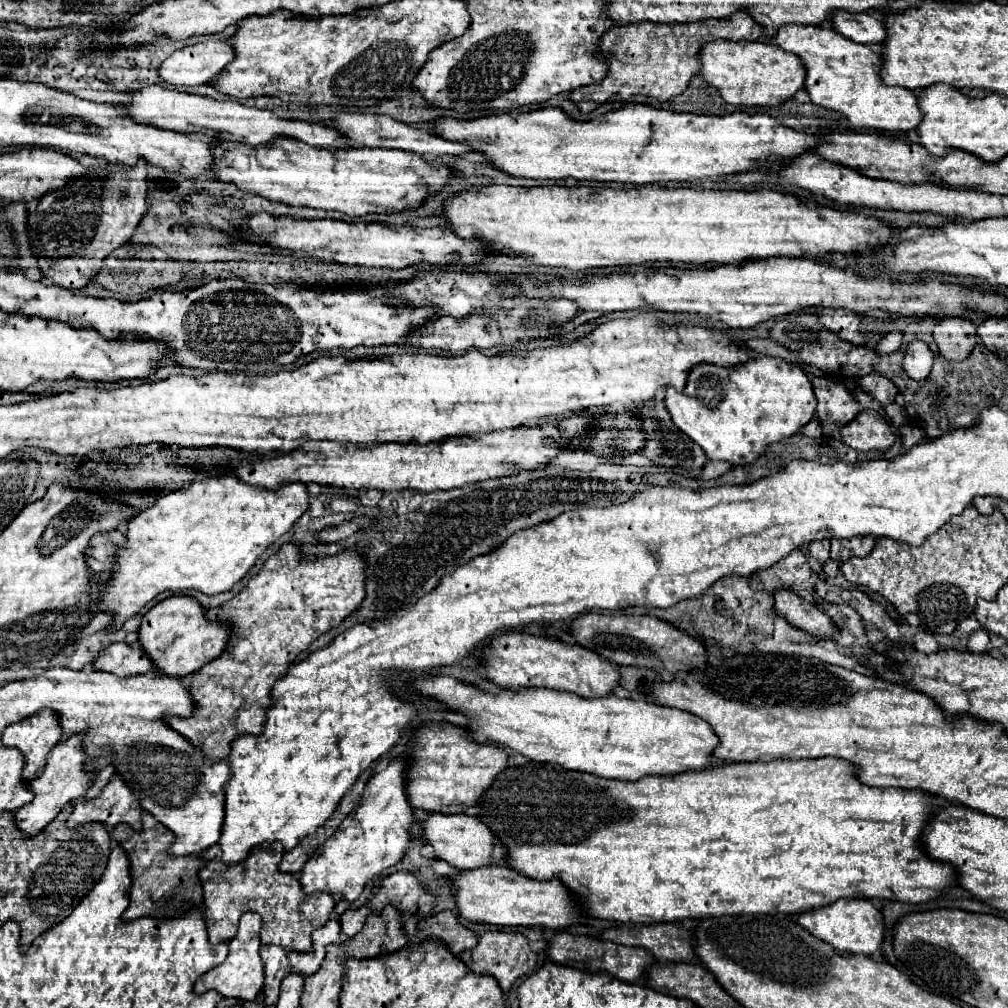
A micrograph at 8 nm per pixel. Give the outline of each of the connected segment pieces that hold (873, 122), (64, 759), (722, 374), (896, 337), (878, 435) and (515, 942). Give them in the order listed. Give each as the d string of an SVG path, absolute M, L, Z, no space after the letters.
M783 25L775 39L781 49L795 53L805 63L805 89L815 105L841 113L853 127L883 131L911 131L919 127L923 111L917 105L917 95L905 87L889 87L883 83L879 75L883 57L875 49L855 45L841 33L815 25Z
M69 737L67 741L59 743L47 755L47 765L45 765L43 773L27 785L27 789L35 795L33 801L29 805L21 807L19 811L15 811L15 823L23 833L27 833L31 837L39 835L39 831L43 831L47 827L47 823L51 823L67 803L85 795L85 791L89 789L91 779L93 779L93 773L87 773L83 769L85 759L87 759L87 755L83 755L83 751L79 751L79 739L75 739L75 737Z
M755 357L743 367L723 369L715 365L699 365L689 375L689 383L683 391L667 387L665 407L671 413L673 423L703 447L711 461L727 461L735 465L749 465L769 451L769 445L791 437L803 425L807 425L815 413L815 395L807 373L779 357Z
M889 333L875 345L875 351L879 351L879 353L895 353L901 347L901 341L903 341L901 333Z
M863 409L851 423L841 429L841 441L857 453L867 453L875 449L887 451L895 443L895 435L877 411Z
M487 931L487 933L483 933L479 937L479 943L473 949L463 951L459 955L459 959L463 959L475 975L495 977L499 987L503 989L503 993L509 993L511 985L519 977L525 977L525 975L533 973L535 967L537 967L537 955L531 951L527 937L521 935L521 933L505 933L505 931Z

